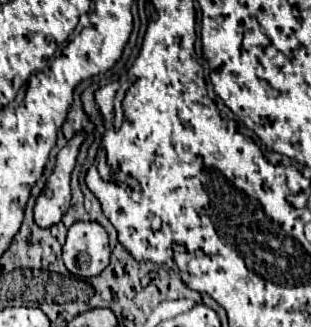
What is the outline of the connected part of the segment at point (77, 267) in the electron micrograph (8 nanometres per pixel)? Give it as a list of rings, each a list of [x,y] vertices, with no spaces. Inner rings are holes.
[[[75,222],[63,246],[63,260],[71,274],[79,278],[99,276],[109,266],[111,250],[105,228],[97,222]]]

